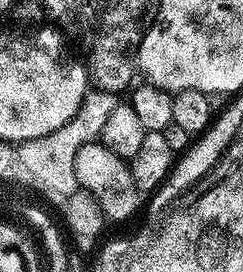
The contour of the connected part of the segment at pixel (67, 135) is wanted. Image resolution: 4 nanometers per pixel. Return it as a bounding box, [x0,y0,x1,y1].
[16,90,119,197]

